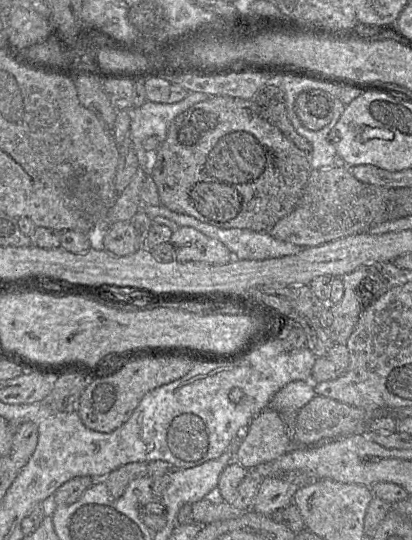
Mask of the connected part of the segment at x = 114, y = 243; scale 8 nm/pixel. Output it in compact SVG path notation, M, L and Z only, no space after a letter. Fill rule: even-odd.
M120 221L109 224L103 244L105 251L118 257L135 253L139 249L139 243L132 222Z

